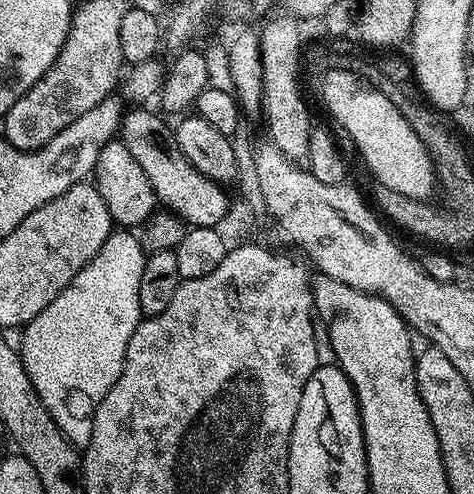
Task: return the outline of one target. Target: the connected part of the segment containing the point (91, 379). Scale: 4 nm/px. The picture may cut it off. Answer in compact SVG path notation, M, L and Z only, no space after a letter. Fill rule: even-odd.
M120 229L111 240L110 251L111 247L112 255L101 253L89 261L82 272L84 283L67 283L58 297L54 297L54 301L50 301L50 305L46 305L46 309L42 309L38 317L27 323L22 331L24 340L18 343L20 359L24 362L24 368L38 397L42 397L42 405L46 405L50 417L54 417L54 421L64 430L64 436L77 449L88 446L92 436L92 419L98 405L106 397L106 393L110 393L122 373L130 337L142 318L138 284L142 282L146 254L140 247L140 240L131 230Z

